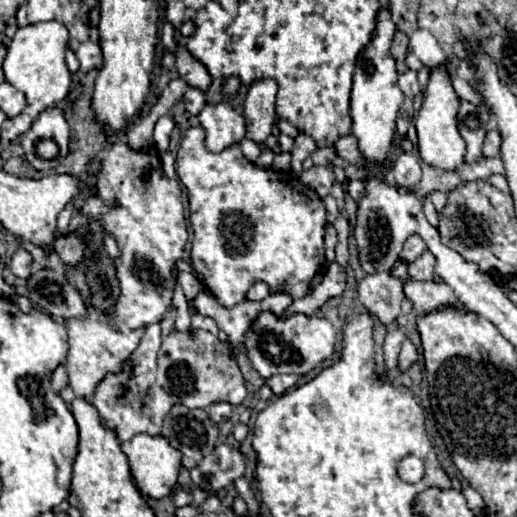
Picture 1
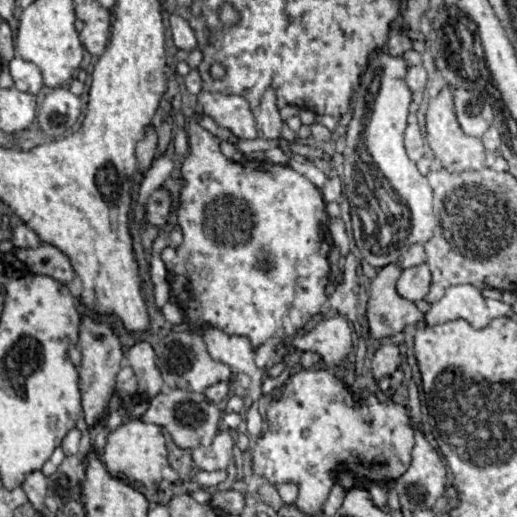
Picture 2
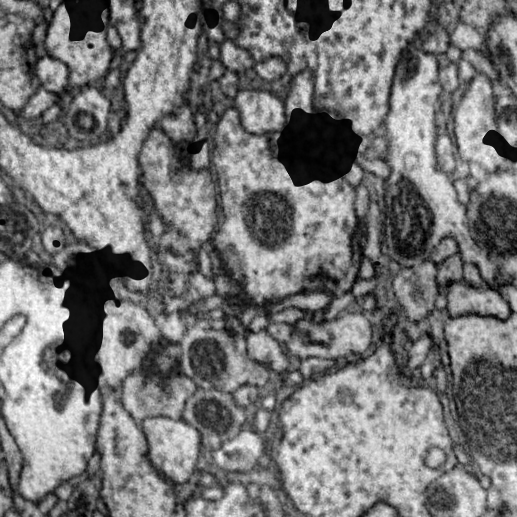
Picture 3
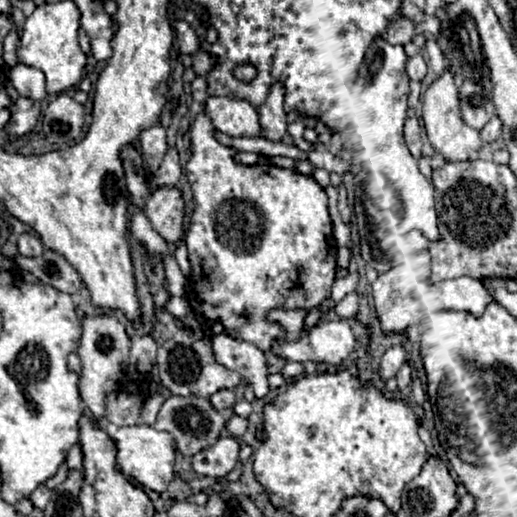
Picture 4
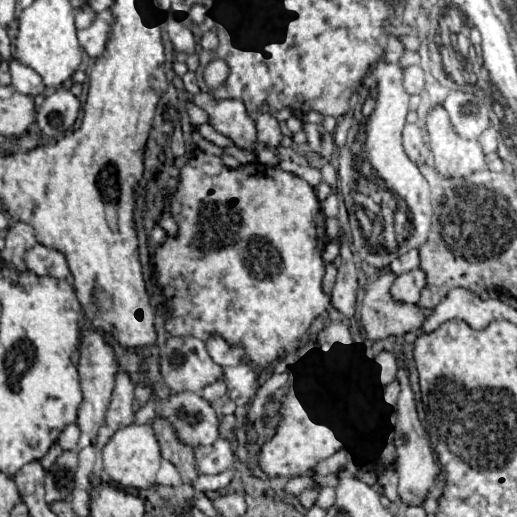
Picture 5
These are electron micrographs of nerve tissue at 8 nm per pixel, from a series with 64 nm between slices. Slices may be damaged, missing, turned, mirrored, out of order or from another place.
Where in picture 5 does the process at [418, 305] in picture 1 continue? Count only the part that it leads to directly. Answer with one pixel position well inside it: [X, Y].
[461, 305]

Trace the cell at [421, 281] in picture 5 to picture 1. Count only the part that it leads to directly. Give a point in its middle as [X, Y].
[423, 270]

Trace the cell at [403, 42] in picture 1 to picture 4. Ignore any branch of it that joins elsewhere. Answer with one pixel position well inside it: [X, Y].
[402, 30]

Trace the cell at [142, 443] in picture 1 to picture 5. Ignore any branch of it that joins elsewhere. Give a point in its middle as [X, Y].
[132, 458]

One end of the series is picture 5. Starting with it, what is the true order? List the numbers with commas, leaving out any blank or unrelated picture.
5, 2, 4, 3, 1

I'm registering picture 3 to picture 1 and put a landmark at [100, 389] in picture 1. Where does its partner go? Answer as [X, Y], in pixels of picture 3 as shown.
[128, 366]

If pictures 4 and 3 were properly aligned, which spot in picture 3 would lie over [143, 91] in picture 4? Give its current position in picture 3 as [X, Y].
[168, 86]

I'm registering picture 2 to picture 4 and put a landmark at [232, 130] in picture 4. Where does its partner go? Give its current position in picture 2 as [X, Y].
[229, 123]

